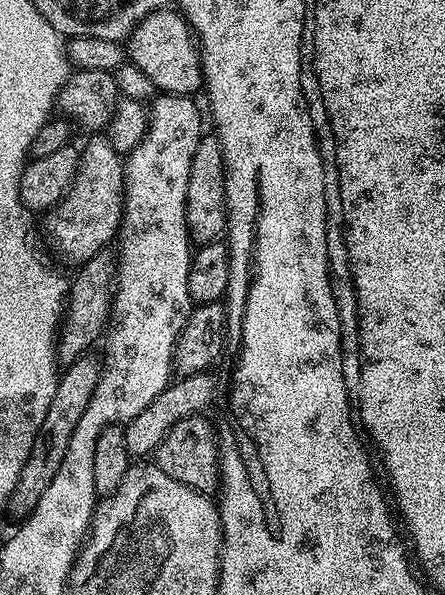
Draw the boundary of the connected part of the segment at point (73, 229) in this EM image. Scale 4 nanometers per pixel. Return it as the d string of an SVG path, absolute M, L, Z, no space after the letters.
M95 134L92 135L88 140L91 141L89 141L88 144L85 146L82 145L81 151L79 153L79 172L75 176L75 183L71 185L71 189L67 192L66 196L64 196L63 199L60 200L59 203L56 204L54 208L50 209L50 211L48 211L45 216L45 219L47 219L47 232L45 228L45 236L46 239L49 241L49 244L50 244L49 239L51 239L52 245L50 244L50 247L54 249L56 253L58 253L57 251L59 251L60 254L63 255L65 259L72 260L73 262L72 265L75 266L83 264L89 258L93 258L99 252L104 251L104 249L106 249L108 245L110 245L107 243L109 243L110 240L112 243L112 241L114 241L116 237L118 237L119 226L120 224L123 223L123 166L125 163L124 157L117 150L113 150L113 146L111 145L110 139L108 139L106 135Z

